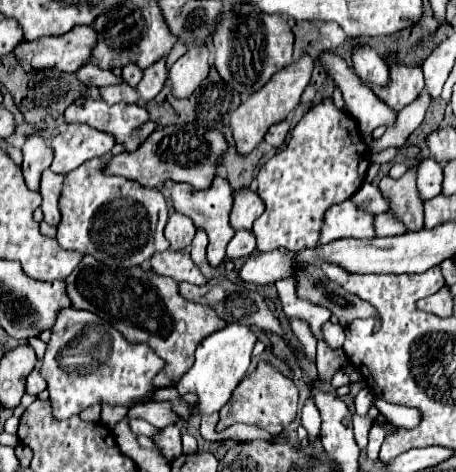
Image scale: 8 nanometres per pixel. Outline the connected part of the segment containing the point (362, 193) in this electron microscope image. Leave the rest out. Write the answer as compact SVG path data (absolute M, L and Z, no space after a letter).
M365 182L353 196L351 196L353 204L359 208L359 210L367 210L371 214L381 214L387 210L387 202L385 198L381 196L379 188L371 182Z

